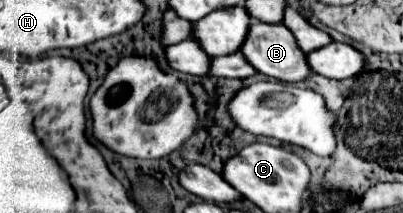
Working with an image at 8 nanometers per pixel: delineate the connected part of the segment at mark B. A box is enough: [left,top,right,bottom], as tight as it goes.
[241,21,313,83]

